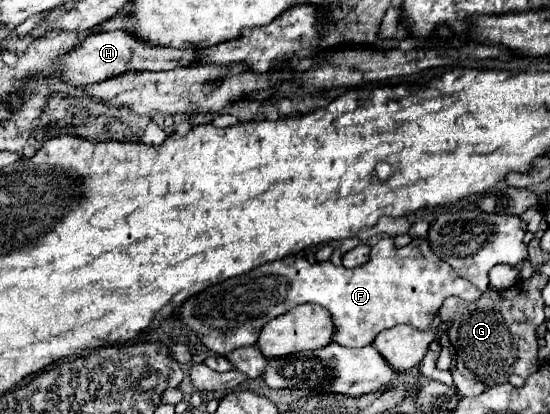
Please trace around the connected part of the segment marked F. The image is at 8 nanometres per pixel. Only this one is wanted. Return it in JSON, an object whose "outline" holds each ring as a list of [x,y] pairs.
{"outline":[[[380,238],[372,246],[370,260],[358,268],[348,270],[344,266],[334,266],[332,262],[310,264],[302,254],[292,254],[198,292],[180,306],[178,318],[196,318],[204,322],[196,330],[200,342],[214,354],[224,356],[240,346],[254,346],[268,320],[298,304],[312,302],[332,312],[336,324],[334,342],[348,348],[362,348],[368,346],[378,332],[396,324],[428,330],[440,304],[450,296],[477,300],[481,295],[474,284],[460,278],[450,264],[444,264],[444,260],[428,248],[428,240],[416,238],[400,248],[398,254],[392,238]]]}

